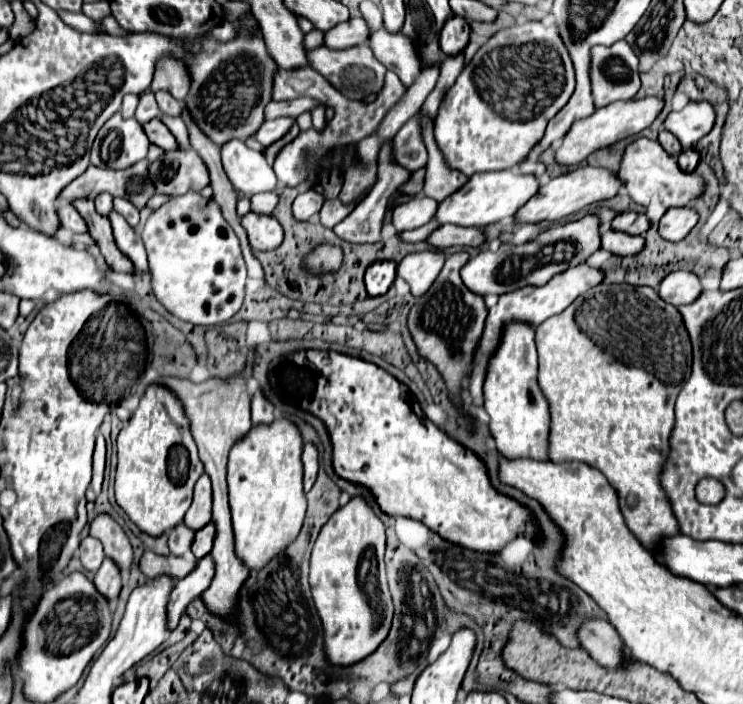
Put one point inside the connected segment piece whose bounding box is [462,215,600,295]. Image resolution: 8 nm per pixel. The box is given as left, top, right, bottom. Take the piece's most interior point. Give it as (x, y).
(512, 267)

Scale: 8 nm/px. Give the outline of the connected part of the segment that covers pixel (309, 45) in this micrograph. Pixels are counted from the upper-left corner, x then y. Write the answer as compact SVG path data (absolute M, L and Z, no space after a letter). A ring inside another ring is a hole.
M312 29L306 37L304 37L304 43L306 43L306 49L314 49L314 47L320 47L324 43L324 33L318 31L318 29Z

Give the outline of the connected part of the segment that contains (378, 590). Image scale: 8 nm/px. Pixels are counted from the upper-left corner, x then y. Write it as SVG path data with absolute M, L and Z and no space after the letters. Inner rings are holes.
M362 497L350 499L350 503L338 509L322 527L310 557L310 589L314 605L322 619L324 655L330 665L350 667L352 663L370 657L370 653L374 653L374 649L382 645L386 633L390 631L390 621L394 615L394 603L388 589L384 565L384 523L374 515L370 505L366 505Z

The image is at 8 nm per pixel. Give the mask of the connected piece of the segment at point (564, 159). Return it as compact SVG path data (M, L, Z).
M644 97L644 99L622 101L622 103L610 103L610 105L602 107L602 109L596 109L594 115L590 115L586 119L580 119L578 123L572 125L572 129L566 133L566 137L562 139L562 143L556 149L556 161L562 163L562 165L580 163L590 153L644 131L646 127L650 127L654 123L654 119L660 115L662 107L664 107L664 99Z

